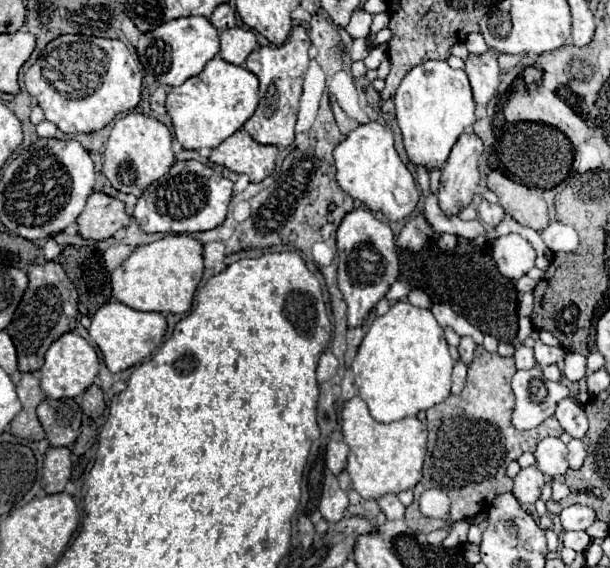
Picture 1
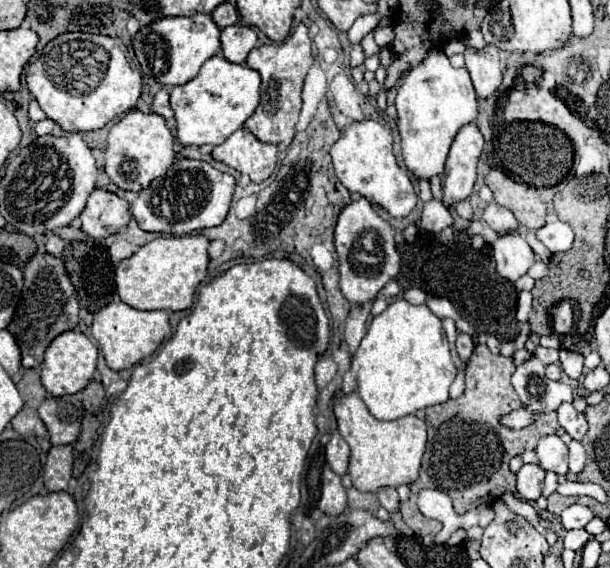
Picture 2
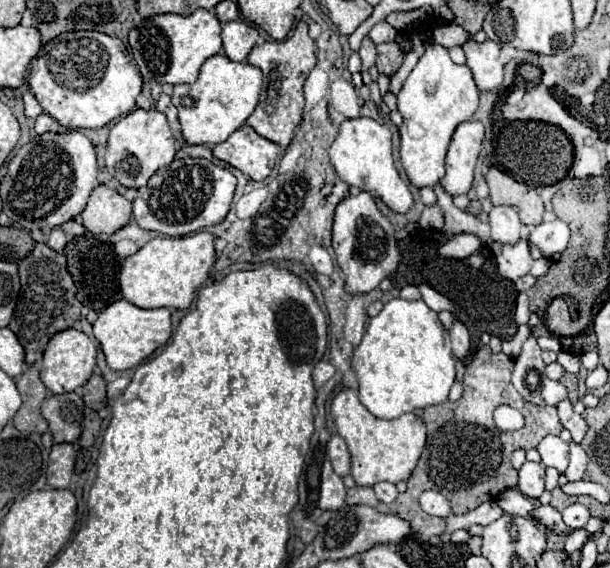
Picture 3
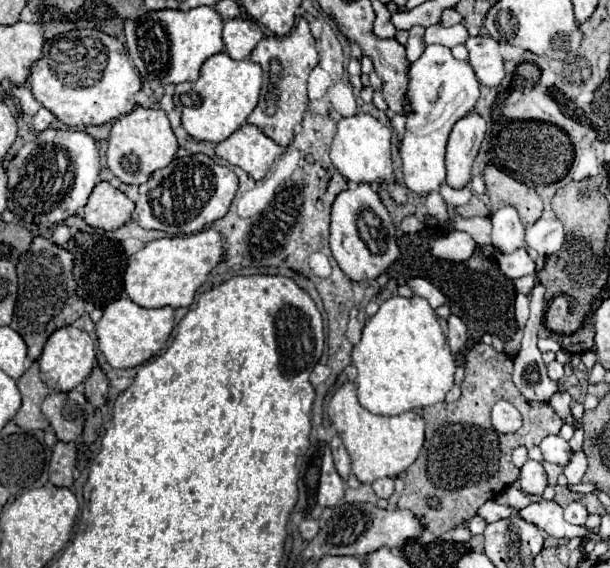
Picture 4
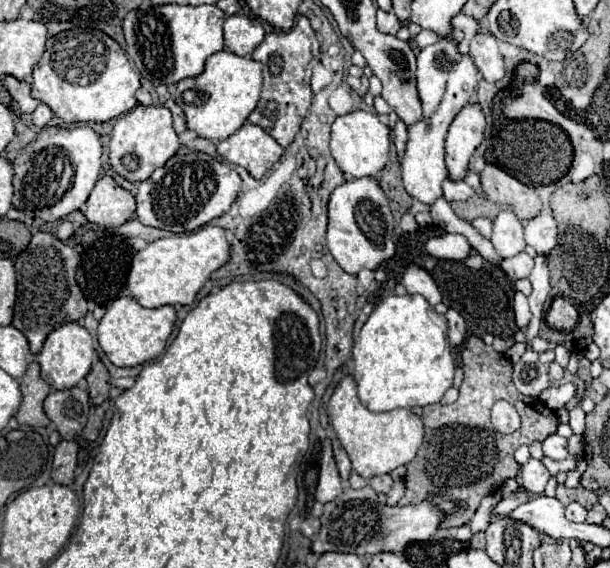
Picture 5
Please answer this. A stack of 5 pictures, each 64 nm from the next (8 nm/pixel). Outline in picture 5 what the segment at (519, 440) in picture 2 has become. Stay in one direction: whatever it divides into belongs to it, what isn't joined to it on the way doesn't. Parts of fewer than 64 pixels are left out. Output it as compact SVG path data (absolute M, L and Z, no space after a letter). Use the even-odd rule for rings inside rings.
M466 338L462 350L462 370L464 382L460 386L458 400L450 406L432 404L424 408L424 442L414 460L406 464L406 494L398 502L402 506L422 502L422 498L426 498L430 492L440 492L454 500L462 500L466 510L458 510L456 514L448 516L442 522L442 528L466 524L484 496L494 494L504 480L518 474L520 466L514 460L516 448L522 444L532 444L534 440L544 440L558 428L558 418L550 408L538 402L536 408L530 406L514 388L510 360L504 354L498 354L492 346L484 344L482 338ZM498 398L510 400L522 418L522 426L514 434L502 434L494 430L490 422L490 410Z

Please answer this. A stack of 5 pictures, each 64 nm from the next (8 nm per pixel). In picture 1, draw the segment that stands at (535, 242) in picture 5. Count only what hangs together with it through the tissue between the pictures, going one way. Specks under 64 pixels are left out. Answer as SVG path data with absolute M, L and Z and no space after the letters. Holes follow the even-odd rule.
M552 220L542 232L540 232L542 240L546 242L546 246L552 250L552 252L572 252L576 250L578 246L578 234L574 228L558 222L558 220Z

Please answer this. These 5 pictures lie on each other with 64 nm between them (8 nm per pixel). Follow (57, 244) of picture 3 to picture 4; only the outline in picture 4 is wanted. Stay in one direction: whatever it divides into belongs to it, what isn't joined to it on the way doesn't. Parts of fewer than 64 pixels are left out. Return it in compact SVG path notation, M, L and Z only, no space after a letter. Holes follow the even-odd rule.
M60 224L56 230L54 230L54 236L52 236L52 242L56 242L58 246L66 246L66 242L70 240L70 234L72 234L72 230L70 230L70 226L66 226L66 224Z

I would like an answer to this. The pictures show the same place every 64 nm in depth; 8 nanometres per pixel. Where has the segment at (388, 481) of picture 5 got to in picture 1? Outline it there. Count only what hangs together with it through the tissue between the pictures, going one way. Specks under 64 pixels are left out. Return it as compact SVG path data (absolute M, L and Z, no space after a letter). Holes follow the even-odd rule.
M384 494L384 496L380 496L380 498L378 498L378 504L380 504L380 508L384 510L384 514L386 514L388 520L404 518L404 510L406 510L406 508L402 506L402 502L398 500L396 494Z

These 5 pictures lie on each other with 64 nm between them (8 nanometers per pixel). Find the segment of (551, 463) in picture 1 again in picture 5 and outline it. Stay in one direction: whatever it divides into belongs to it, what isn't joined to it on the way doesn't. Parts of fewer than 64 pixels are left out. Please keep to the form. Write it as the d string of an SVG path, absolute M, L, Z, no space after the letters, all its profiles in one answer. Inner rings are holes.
M550 434L550 436L542 442L542 446L544 446L544 454L546 454L548 458L552 458L552 460L564 460L564 458L568 456L568 450L566 450L568 440L562 438L560 434Z

